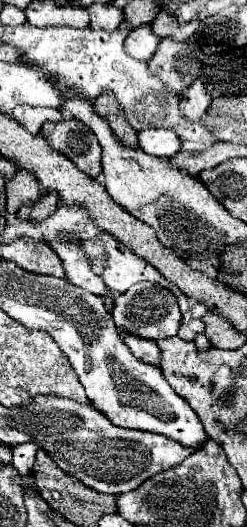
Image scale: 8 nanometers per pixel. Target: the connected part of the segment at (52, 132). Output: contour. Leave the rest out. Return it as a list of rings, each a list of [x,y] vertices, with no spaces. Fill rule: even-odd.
[[[61,120],[61,122],[45,122],[41,134],[61,154],[77,164],[79,170],[97,178],[101,174],[101,146],[95,134],[79,120]]]

